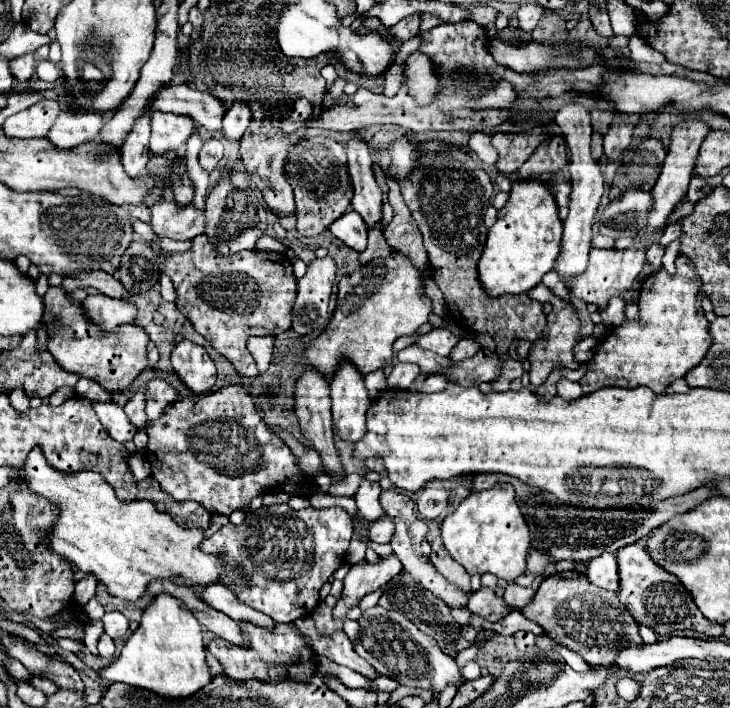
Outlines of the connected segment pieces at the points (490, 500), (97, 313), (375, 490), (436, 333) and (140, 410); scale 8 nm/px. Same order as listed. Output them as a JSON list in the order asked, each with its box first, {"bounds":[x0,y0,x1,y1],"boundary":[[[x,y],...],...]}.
[{"bounds":[441,483,531,583],"boundary":[[[499,483],[493,489],[475,491],[463,499],[455,513],[443,521],[441,537],[449,555],[463,565],[469,575],[493,573],[511,583],[525,571],[531,535],[515,501],[515,489],[511,483]]]},{"bounds":[83,295,137,331],"boundary":[[[89,295],[83,301],[85,317],[103,331],[113,331],[119,325],[131,323],[137,315],[137,309],[127,299],[111,299],[107,295]]]},{"bounds":[353,479,383,521],"boundary":[[[367,479],[361,481],[357,493],[353,495],[353,499],[357,501],[357,507],[361,511],[361,515],[367,521],[375,521],[379,517],[383,517],[383,509],[379,503],[379,495],[381,495],[381,485],[379,483],[371,483]]]},{"bounds":[417,329,459,357],"boundary":[[[433,329],[433,331],[417,337],[417,345],[421,349],[431,349],[441,357],[449,357],[451,349],[455,347],[457,341],[459,341],[459,337],[455,337],[449,329]]]},{"bounds":[125,387,147,431],"boundary":[[[139,387],[137,393],[133,395],[133,399],[125,405],[125,413],[127,413],[127,419],[131,419],[131,423],[135,423],[137,431],[145,429],[147,425],[147,415],[145,415],[145,387]]]}]

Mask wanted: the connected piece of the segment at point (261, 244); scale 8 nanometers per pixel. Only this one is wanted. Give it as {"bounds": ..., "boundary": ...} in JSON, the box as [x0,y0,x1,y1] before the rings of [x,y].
{"bounds":[255,235,287,253],"boundary":[[[261,235],[257,239],[257,243],[255,243],[255,249],[261,249],[261,251],[279,251],[279,253],[287,251],[287,247],[279,239],[275,239],[271,235]]]}

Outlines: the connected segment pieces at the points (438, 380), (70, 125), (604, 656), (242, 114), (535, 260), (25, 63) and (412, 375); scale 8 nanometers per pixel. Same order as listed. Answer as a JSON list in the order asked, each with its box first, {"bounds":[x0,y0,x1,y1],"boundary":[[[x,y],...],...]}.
[{"bounds":[413,375,449,393],"boundary":[[[433,375],[433,377],[427,377],[427,379],[423,381],[423,385],[421,385],[419,389],[413,389],[413,391],[421,391],[421,393],[435,393],[435,391],[443,391],[447,385],[449,385],[449,381],[443,381],[443,377]]]},{"bounds":[47,109,105,147],"boundary":[[[69,109],[61,111],[57,121],[53,123],[47,139],[55,143],[55,147],[75,147],[77,143],[87,143],[97,139],[101,127],[105,125],[105,117],[97,113],[71,113]]]},{"bounds":[523,573,643,667],"boundary":[[[555,573],[543,579],[533,601],[523,607],[523,615],[537,625],[559,645],[579,653],[593,667],[607,667],[607,663],[615,663],[615,655],[619,649],[629,645],[643,643],[639,637],[639,625],[631,617],[631,613],[623,605],[595,605],[595,591],[583,573]]]},{"bounds":[223,105,251,141],"boundary":[[[233,105],[223,117],[223,133],[229,141],[239,141],[251,121],[251,111],[247,105]]]},{"bounds":[479,181,561,297],"boundary":[[[525,181],[525,183],[513,183],[511,197],[503,209],[499,209],[495,225],[487,233],[487,243],[483,249],[483,255],[479,259],[479,283],[483,283],[487,295],[499,297],[499,295],[521,295],[533,289],[537,283],[541,283],[541,277],[553,269],[555,259],[561,251],[561,219],[557,217],[557,207],[553,195],[543,187],[539,181]]]},{"bounds":[11,53,35,83],"boundary":[[[27,53],[27,55],[19,57],[19,59],[15,59],[11,63],[11,71],[13,71],[13,75],[15,75],[15,79],[19,83],[27,83],[31,79],[31,75],[35,73],[35,55]]]},{"bounds":[387,363,419,389],"boundary":[[[397,363],[387,379],[387,385],[389,389],[411,389],[413,381],[417,379],[419,375],[419,367],[417,365],[411,365],[411,363]]]}]

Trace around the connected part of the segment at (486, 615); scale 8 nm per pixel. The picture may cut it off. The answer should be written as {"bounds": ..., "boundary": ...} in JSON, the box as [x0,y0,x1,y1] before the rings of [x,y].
{"bounds":[467,587,513,623],"boundary":[[[481,587],[479,591],[471,593],[469,597],[469,605],[467,605],[475,615],[479,615],[481,619],[495,623],[501,621],[505,615],[511,613],[513,607],[509,607],[501,597],[495,595],[495,591],[491,587]]]}

